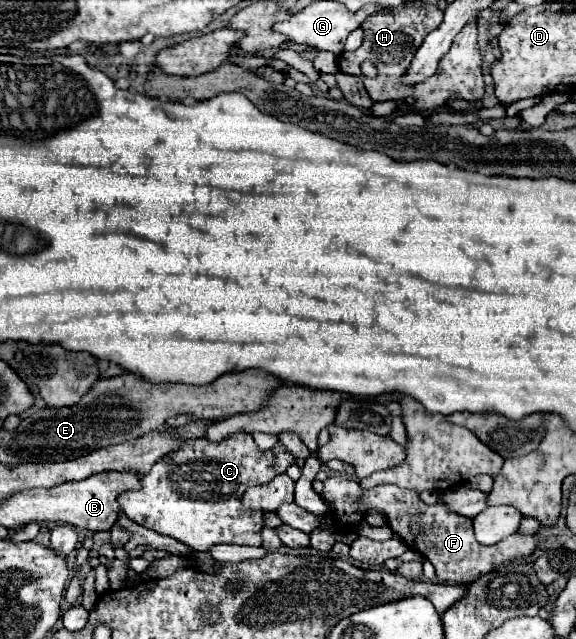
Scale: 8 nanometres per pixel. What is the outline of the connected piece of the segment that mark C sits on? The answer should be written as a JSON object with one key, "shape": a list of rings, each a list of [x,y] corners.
{"shape":[[[238,433],[230,439],[224,439],[222,443],[206,443],[206,441],[192,441],[186,443],[176,453],[166,455],[162,461],[158,461],[148,475],[142,477],[142,487],[136,491],[124,491],[118,497],[120,509],[126,513],[128,519],[136,521],[142,527],[154,529],[166,537],[174,537],[188,545],[194,551],[208,551],[212,545],[218,543],[230,543],[230,545],[248,545],[248,547],[260,547],[260,529],[262,529],[262,511],[260,509],[242,509],[240,499],[248,487],[266,485],[276,475],[284,473],[288,465],[294,463],[294,457],[278,443],[270,451],[260,451],[248,433]]]}

